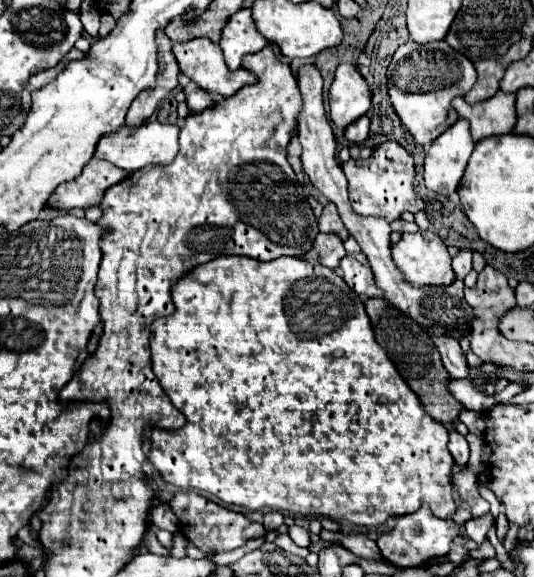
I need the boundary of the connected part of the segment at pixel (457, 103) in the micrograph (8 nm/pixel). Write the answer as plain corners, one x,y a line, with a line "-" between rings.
497,92
493,98
467,104
463,98
455,98
451,106
457,110
459,118
467,120
471,126
473,142
481,142
489,136
501,136
513,132
515,126
515,94

